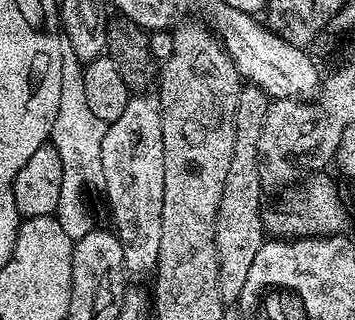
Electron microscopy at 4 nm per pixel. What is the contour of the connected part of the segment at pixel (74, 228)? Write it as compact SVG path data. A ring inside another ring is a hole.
M61 38L61 105L57 105L57 117L53 121L53 129L49 140L50 146L57 149L57 157L61 157L61 201L57 205L55 215L73 240L85 237L96 226L91 211L87 208L87 199L83 190L90 183L100 182L101 169L101 141L105 141L107 123L101 121L89 109L85 102L85 83L83 81L84 64L73 53L73 45Z

